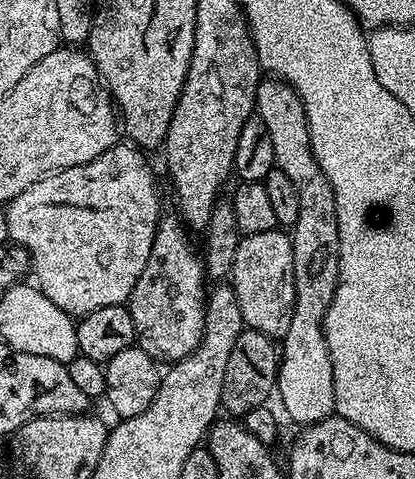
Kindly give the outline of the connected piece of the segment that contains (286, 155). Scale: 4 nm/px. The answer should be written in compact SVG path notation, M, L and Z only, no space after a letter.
M279 78L260 79L259 89L255 95L255 112L261 118L261 122L265 122L265 130L269 130L269 139L273 142L275 167L282 170L292 180L293 186L297 186L297 194L301 198L301 210L297 213L297 222L289 232L293 246L295 305L293 306L293 322L289 322L289 330L281 338L277 400L279 396L289 419L296 420L299 426L306 426L316 424L318 420L323 420L335 412L333 362L329 358L329 346L325 342L323 319L329 310L329 302L333 302L335 297L337 278L339 277L337 206L335 205L333 186L327 181L327 176L311 149L307 111L302 98L295 93L295 89Z

